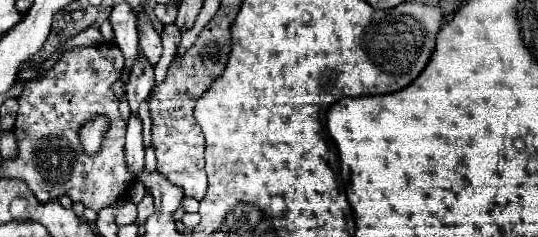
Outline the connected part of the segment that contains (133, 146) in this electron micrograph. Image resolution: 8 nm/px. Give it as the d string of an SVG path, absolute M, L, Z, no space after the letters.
M130 115L126 133L126 163L134 177L144 169L144 143L142 143L142 121L138 115Z

